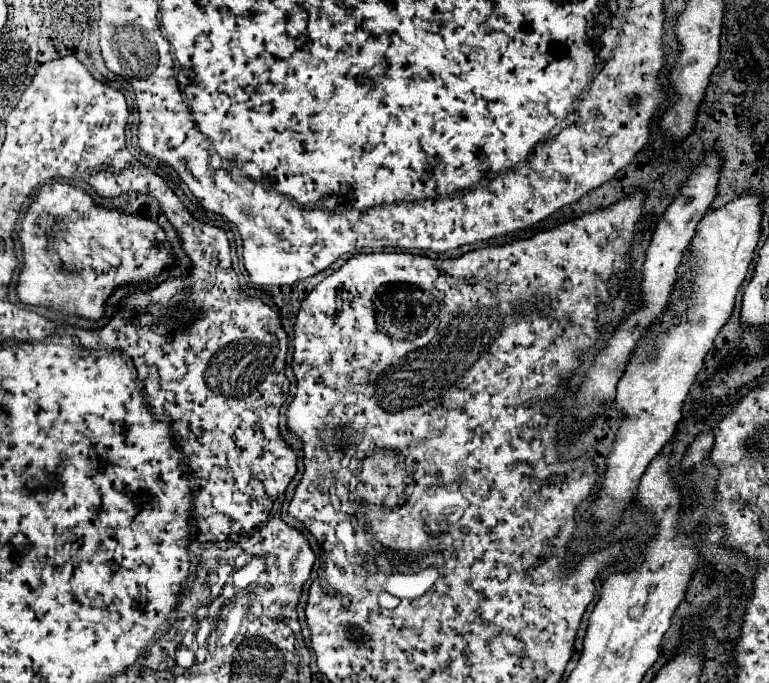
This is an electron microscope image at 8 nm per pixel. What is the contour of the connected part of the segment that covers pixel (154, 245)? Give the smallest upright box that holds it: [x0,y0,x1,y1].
[17,182,173,320]

